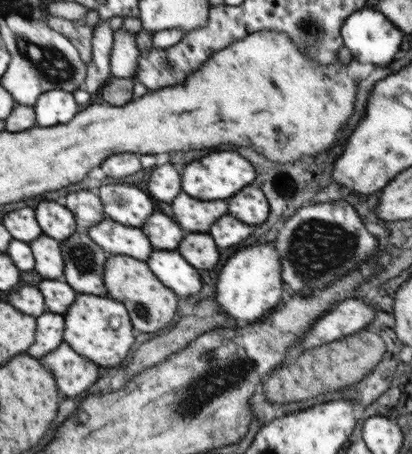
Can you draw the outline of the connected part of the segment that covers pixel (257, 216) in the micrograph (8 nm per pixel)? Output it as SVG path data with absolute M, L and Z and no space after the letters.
M245 187L229 199L229 213L247 225L261 225L269 217L268 199L257 187Z

